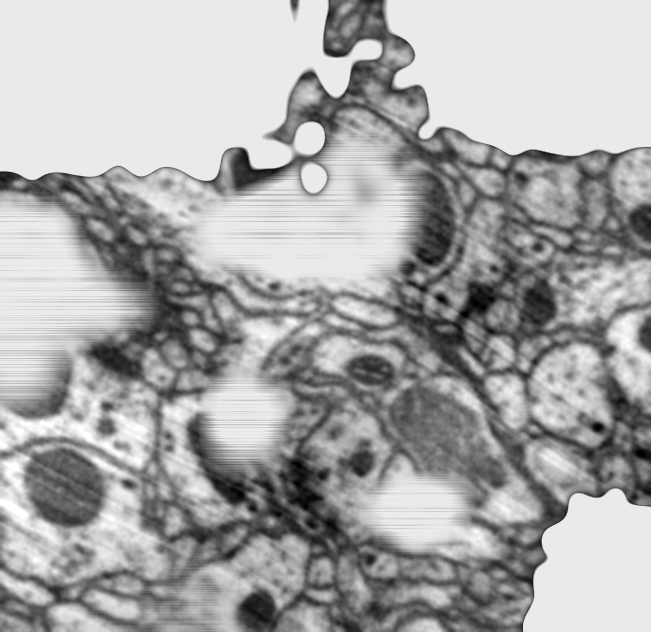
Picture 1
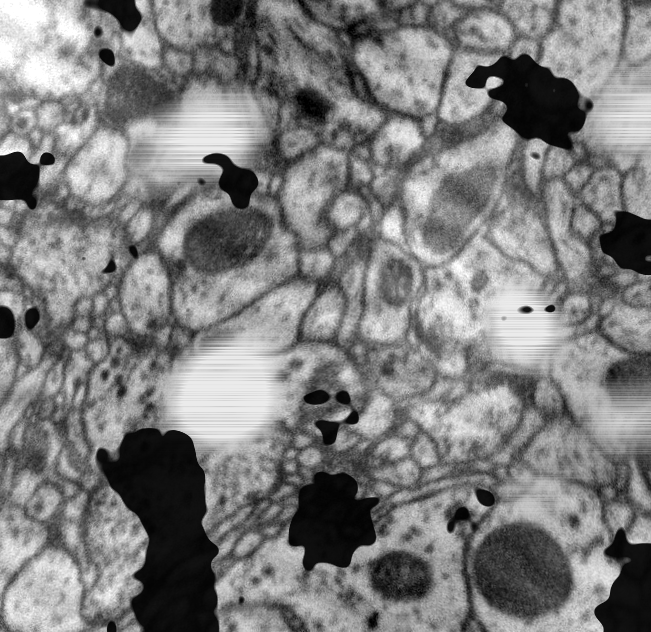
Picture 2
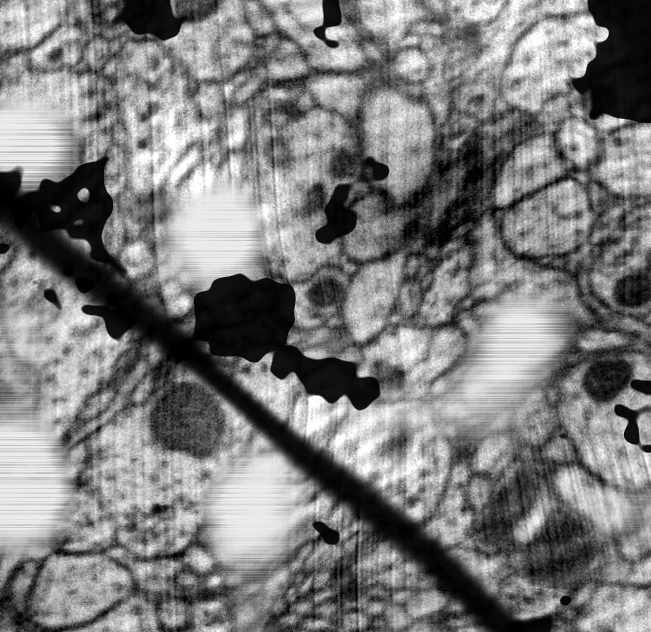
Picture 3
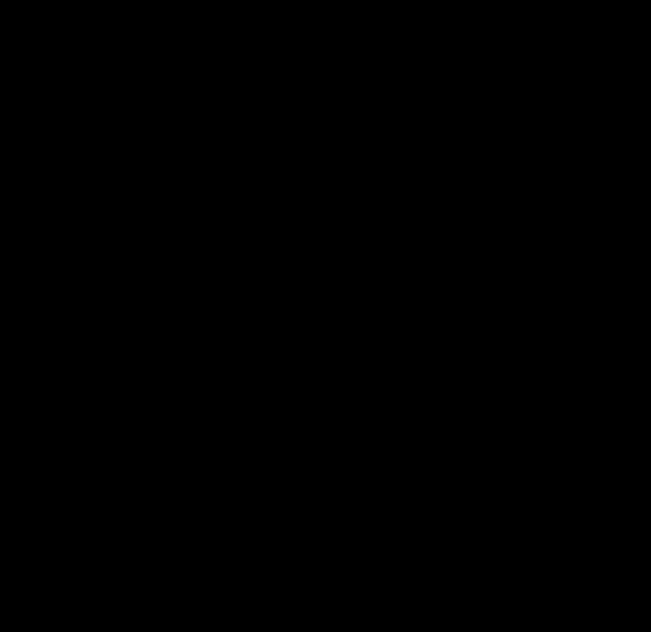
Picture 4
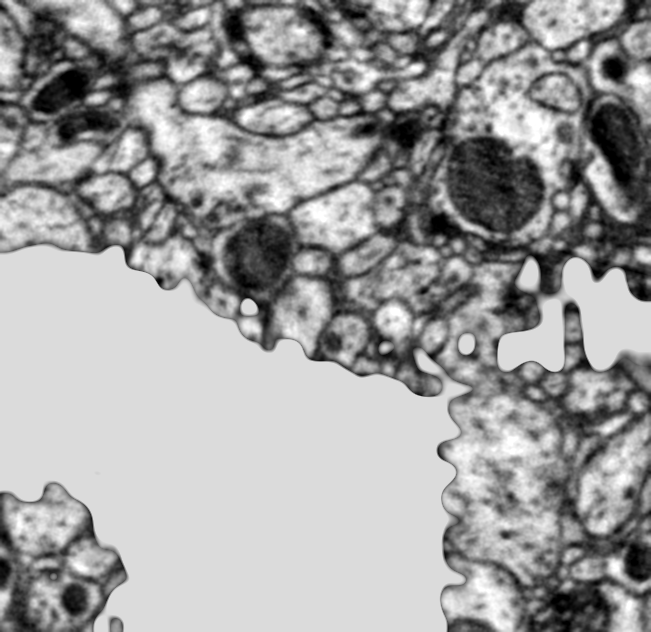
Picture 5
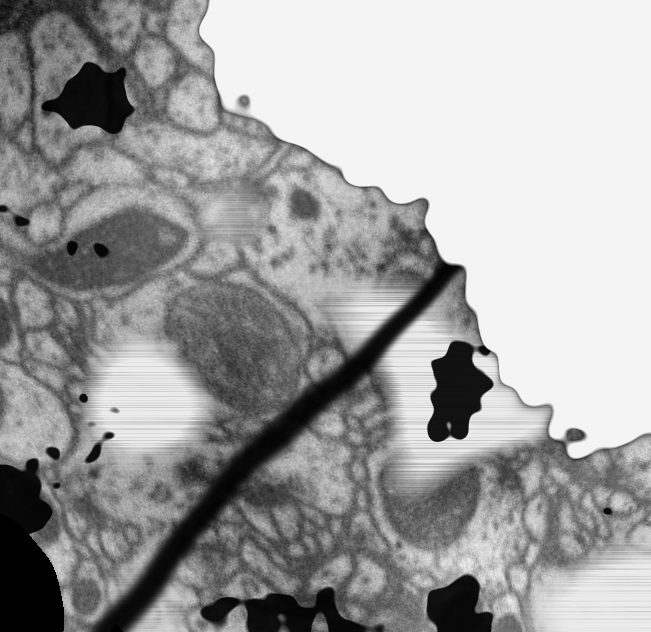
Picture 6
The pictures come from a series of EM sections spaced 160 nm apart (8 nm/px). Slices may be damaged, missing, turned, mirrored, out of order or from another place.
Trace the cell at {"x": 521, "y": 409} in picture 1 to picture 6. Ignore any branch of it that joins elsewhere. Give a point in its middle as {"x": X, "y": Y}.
{"x": 334, "y": 212}

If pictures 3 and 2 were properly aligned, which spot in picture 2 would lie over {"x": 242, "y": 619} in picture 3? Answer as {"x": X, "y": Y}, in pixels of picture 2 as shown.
{"x": 34, "y": 450}

